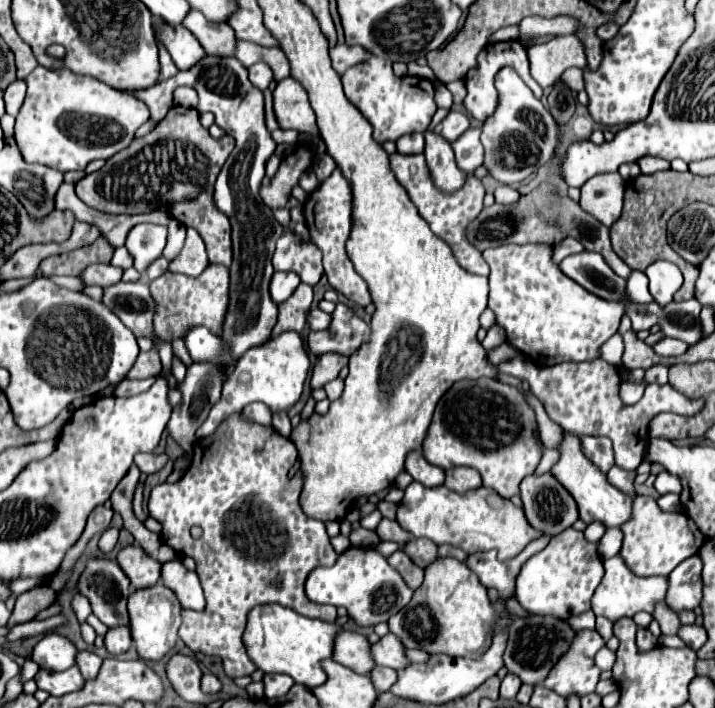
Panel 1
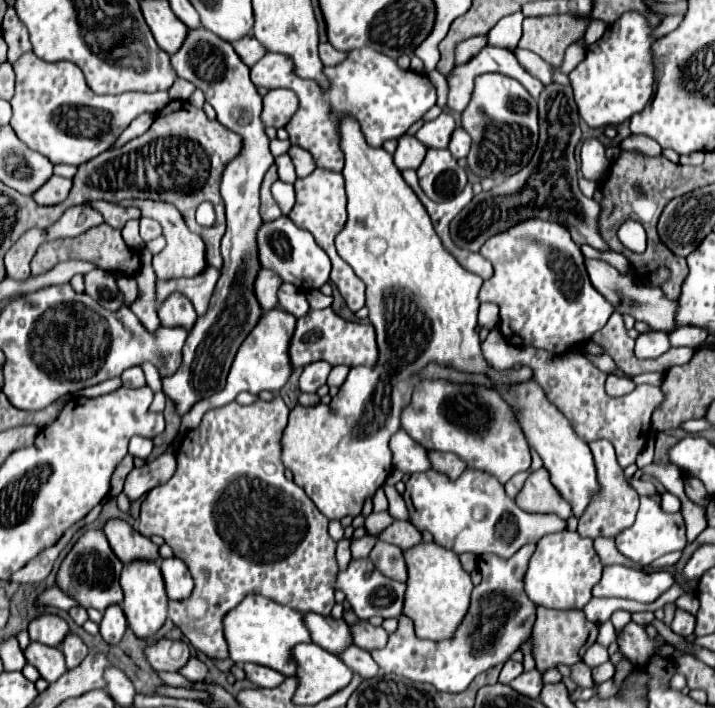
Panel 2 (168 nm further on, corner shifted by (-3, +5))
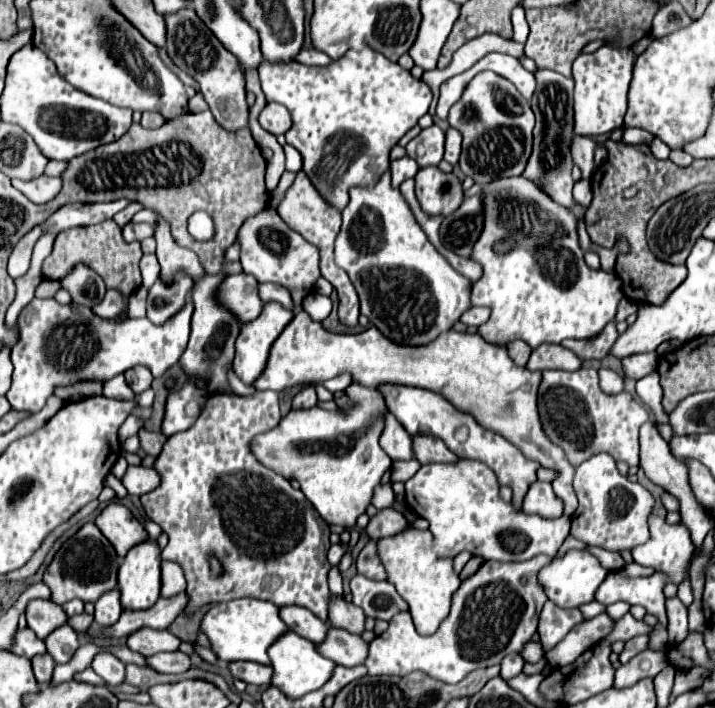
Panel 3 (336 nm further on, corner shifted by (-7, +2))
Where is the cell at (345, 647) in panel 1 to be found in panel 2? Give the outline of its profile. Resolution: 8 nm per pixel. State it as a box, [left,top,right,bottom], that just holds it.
[305,614,353,654]

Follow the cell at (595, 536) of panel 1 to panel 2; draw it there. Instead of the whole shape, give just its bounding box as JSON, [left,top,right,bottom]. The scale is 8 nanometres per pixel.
[577,438,639,540]

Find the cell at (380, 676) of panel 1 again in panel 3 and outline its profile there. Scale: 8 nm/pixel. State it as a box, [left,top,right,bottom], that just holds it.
[315,625,367,667]

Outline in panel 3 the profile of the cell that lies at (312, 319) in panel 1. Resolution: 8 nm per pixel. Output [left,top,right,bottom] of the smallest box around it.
[259,283,293,309]

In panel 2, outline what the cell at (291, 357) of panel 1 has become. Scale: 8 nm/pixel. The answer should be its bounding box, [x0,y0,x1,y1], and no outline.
[181,308,297,432]

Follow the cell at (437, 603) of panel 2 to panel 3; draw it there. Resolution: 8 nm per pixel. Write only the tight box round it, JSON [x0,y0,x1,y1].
[377,527,461,633]

